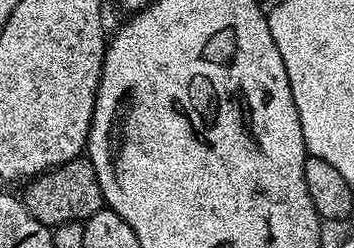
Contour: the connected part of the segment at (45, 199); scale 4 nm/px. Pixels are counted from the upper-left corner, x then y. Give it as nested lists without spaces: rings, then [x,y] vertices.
[[[86,156],[76,157],[54,170],[47,170],[37,178],[29,179],[24,189],[26,194],[23,193],[21,199],[28,212],[32,212],[40,224],[51,228],[65,222],[83,223],[104,206],[100,180],[96,180],[96,168]]]

